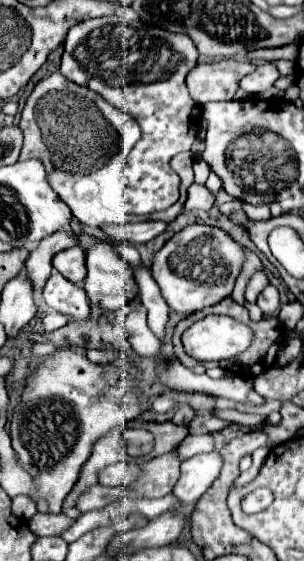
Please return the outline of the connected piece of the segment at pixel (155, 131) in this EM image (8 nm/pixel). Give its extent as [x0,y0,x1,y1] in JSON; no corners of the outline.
[61,17,201,215]

